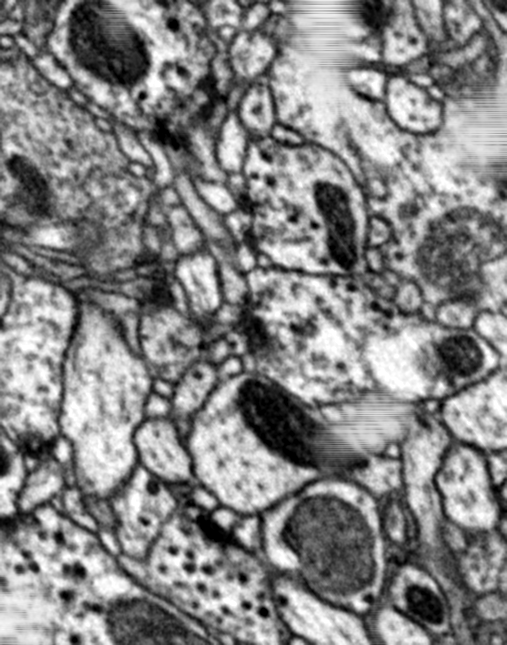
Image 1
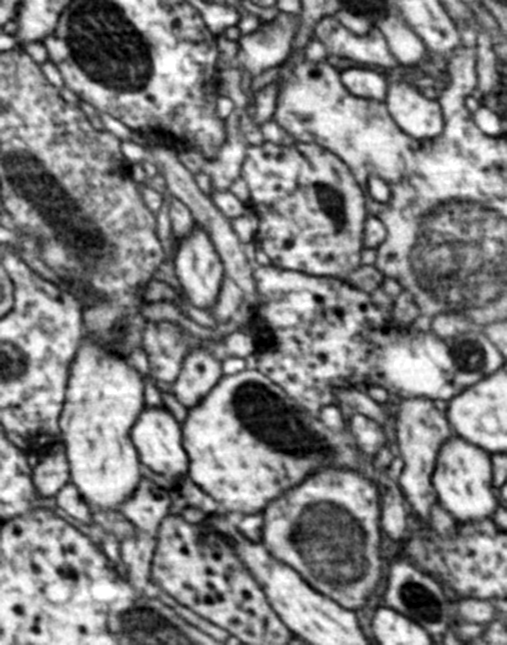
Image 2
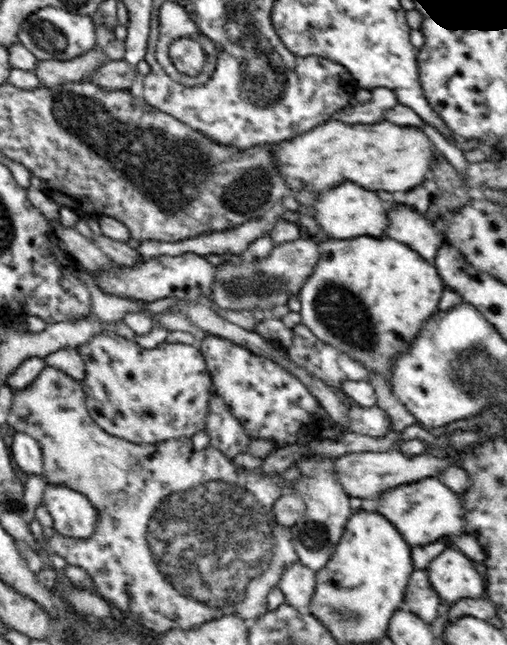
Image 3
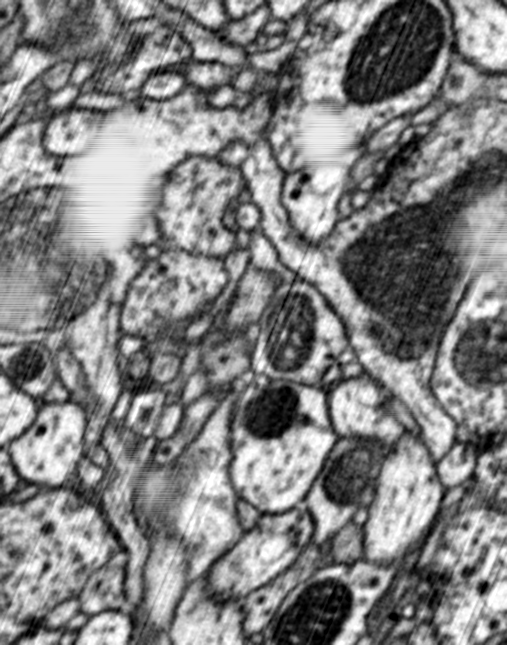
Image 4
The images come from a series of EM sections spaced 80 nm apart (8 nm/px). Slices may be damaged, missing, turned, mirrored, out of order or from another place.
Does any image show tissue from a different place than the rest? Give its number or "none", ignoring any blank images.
none

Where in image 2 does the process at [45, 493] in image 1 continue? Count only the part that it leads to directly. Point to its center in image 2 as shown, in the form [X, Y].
[53, 474]

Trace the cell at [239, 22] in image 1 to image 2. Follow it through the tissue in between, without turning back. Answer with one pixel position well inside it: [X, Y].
[217, 18]

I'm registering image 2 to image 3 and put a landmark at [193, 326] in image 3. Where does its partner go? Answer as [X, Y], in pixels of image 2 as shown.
[250, 263]

